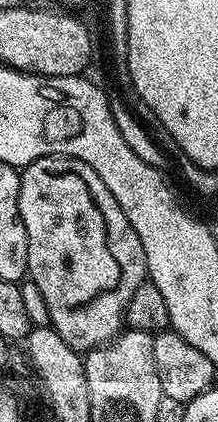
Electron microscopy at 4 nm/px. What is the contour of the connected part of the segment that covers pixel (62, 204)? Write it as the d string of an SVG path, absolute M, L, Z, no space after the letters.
M72 157L37 159L32 165L28 165L22 170L19 178L19 214L25 223L25 235L27 236L27 273L31 282L37 287L37 291L41 291L41 295L45 299L45 307L49 311L51 320L50 328L55 329L57 335L61 335L61 339L65 339L67 346L80 355L86 354L88 349L98 349L100 345L106 345L114 337L118 337L125 325L129 299L133 297L137 287L144 284L147 277L147 260L145 251L141 247L141 239L137 239L137 231L133 231L129 219L125 219L125 211L121 211L117 199L113 199L113 195L107 190L105 183L101 183L101 179L95 174L93 167Z

